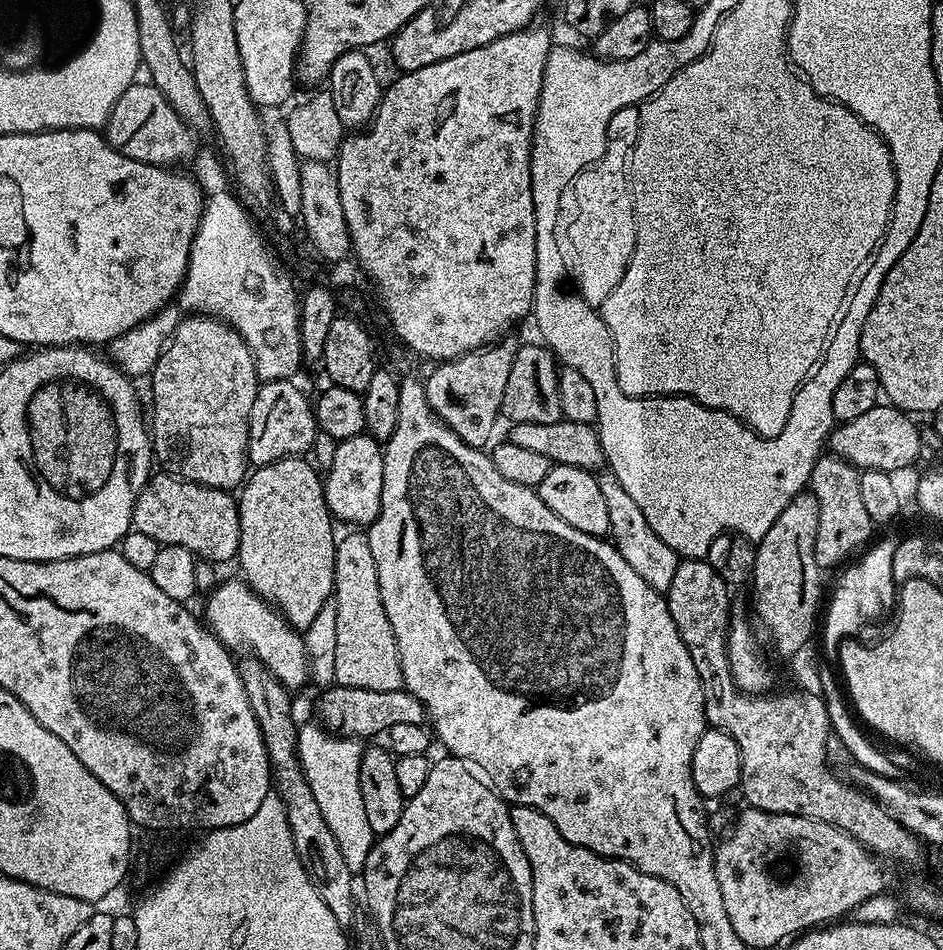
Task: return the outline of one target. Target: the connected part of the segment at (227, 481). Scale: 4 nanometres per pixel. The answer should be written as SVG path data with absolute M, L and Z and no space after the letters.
M185 315L181 324L177 323L174 328L174 335L168 341L167 346L162 350L154 370L150 374L152 380L152 416L150 412L150 435L152 437L152 455L155 463L163 471L170 472L181 480L189 480L195 484L201 484L207 488L222 488L225 490L236 490L243 485L250 472L248 462L248 427L250 426L250 410L254 410L254 398L258 387L255 362L256 357L247 342L231 327L231 325L217 320L213 316L206 315Z

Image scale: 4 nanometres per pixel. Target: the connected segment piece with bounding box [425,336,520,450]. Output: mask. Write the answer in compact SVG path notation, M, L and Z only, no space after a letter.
M503 337L495 344L476 348L458 359L443 361L425 379L427 404L432 412L454 430L462 442L481 450L489 447L488 439L503 409L507 379L520 345L513 338Z

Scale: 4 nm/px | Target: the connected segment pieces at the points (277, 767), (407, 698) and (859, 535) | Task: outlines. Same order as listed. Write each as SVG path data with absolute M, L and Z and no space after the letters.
M255 658L241 659L238 667L250 710L254 712L254 718L262 732L268 763L272 768L275 795L284 803L290 834L294 838L294 850L322 902L330 906L330 914L338 918L341 928L351 929L352 919L356 916L356 892L352 889L354 868L346 862L346 858L342 858L340 837L334 834L334 830L330 830L330 826L322 818L322 810L318 810L318 798L314 798L304 771L300 768L296 750L298 720L292 717L289 689Z
M331 686L325 687L319 694L319 719L326 725L327 731L345 738L365 738L364 736L376 736L379 732L380 735L387 734L394 726L398 726L398 722L424 724L428 718L422 702L418 702L418 698L414 698L414 694L404 688L358 690L354 686Z
M831 454L821 455L819 462L814 466L810 491L818 498L820 507L818 538L814 542L814 558L821 570L838 567L851 552L859 553L869 543L867 540L872 536L874 525L870 514L866 514L860 491L858 491L860 473L861 469L855 468L848 460Z

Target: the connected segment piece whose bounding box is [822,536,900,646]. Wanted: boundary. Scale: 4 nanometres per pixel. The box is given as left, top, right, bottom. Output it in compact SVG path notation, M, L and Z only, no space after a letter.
M886 536L882 542L878 543L874 548L869 547L858 559L860 559L854 566L850 567L838 580L836 588L832 594L830 604L826 606L824 615L826 618L822 620L822 632L824 628L824 636L828 643L833 646L843 643L849 639L854 632L858 631L868 610L882 610L891 601L896 598L896 577L893 574L893 558L894 552L899 543L899 537Z

